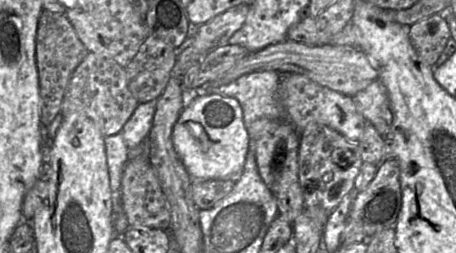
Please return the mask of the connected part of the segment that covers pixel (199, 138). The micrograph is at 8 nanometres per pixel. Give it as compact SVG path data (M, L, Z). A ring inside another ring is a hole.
M199 91L186 99L185 107L173 129L175 150L193 180L238 181L244 170L249 142L238 100L206 91Z

